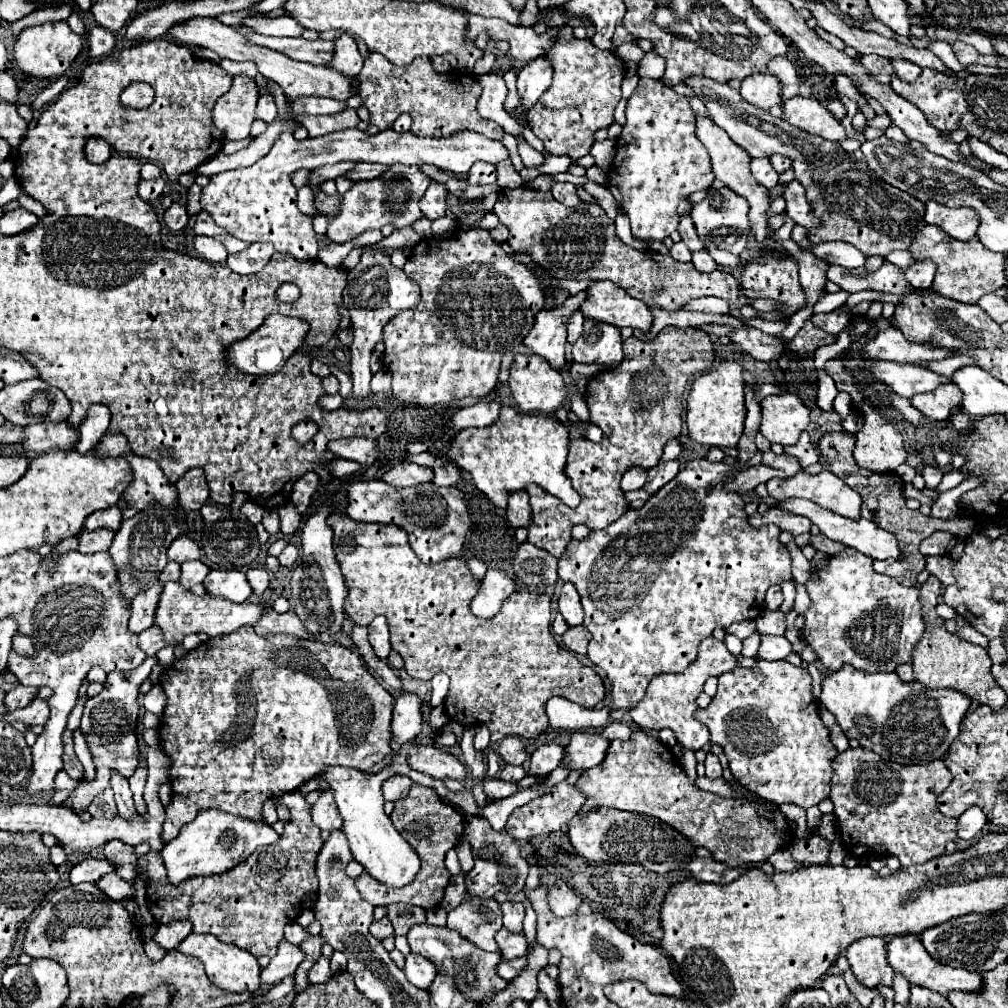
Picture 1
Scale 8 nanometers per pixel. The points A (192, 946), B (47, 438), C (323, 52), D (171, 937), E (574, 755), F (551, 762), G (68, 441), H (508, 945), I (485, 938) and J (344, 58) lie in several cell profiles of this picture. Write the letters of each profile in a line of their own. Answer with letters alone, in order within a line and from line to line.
A
B G
C
D
E
F
H
I
J

